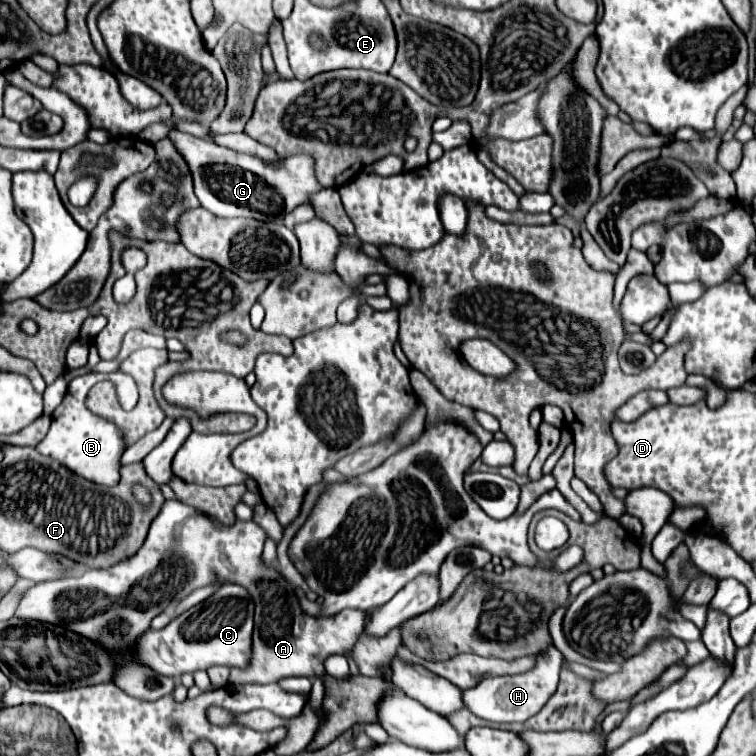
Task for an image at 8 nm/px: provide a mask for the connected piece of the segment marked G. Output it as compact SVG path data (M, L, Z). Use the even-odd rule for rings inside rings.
M171 131L169 139L185 157L193 173L197 199L217 217L251 217L265 223L283 223L287 213L299 205L311 205L311 197L323 189L315 179L315 161L309 155L291 155L283 157L279 165L269 165L189 133Z

